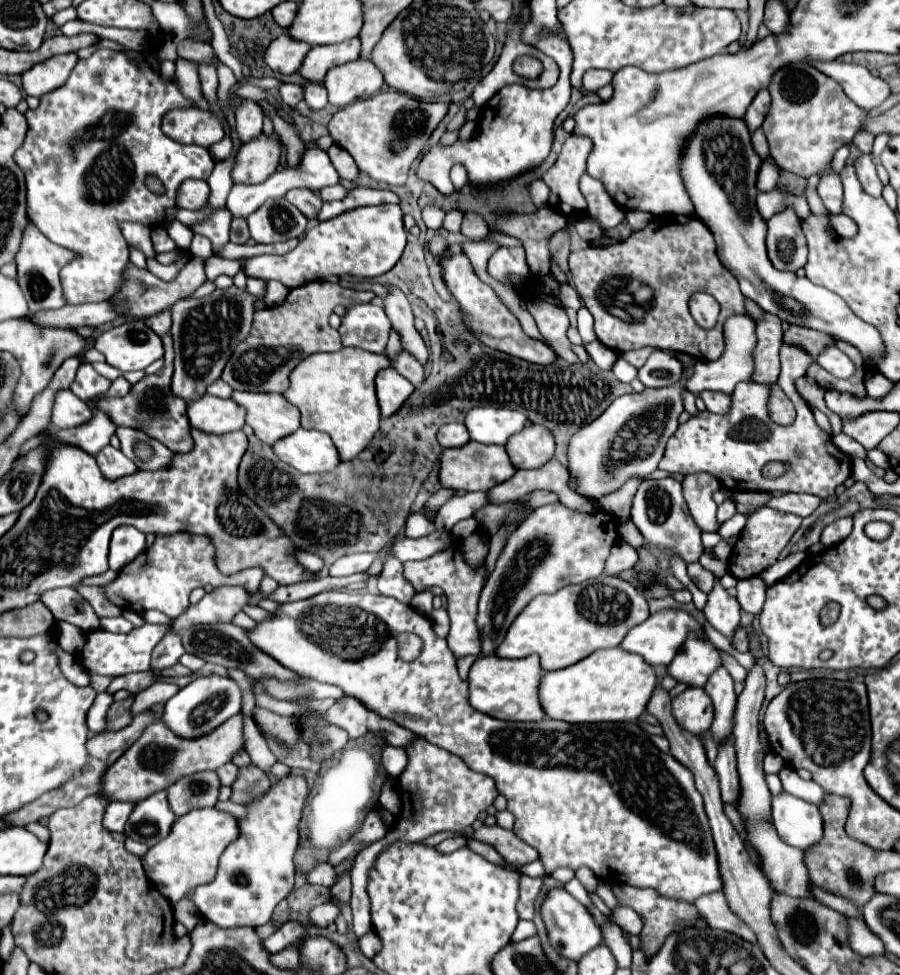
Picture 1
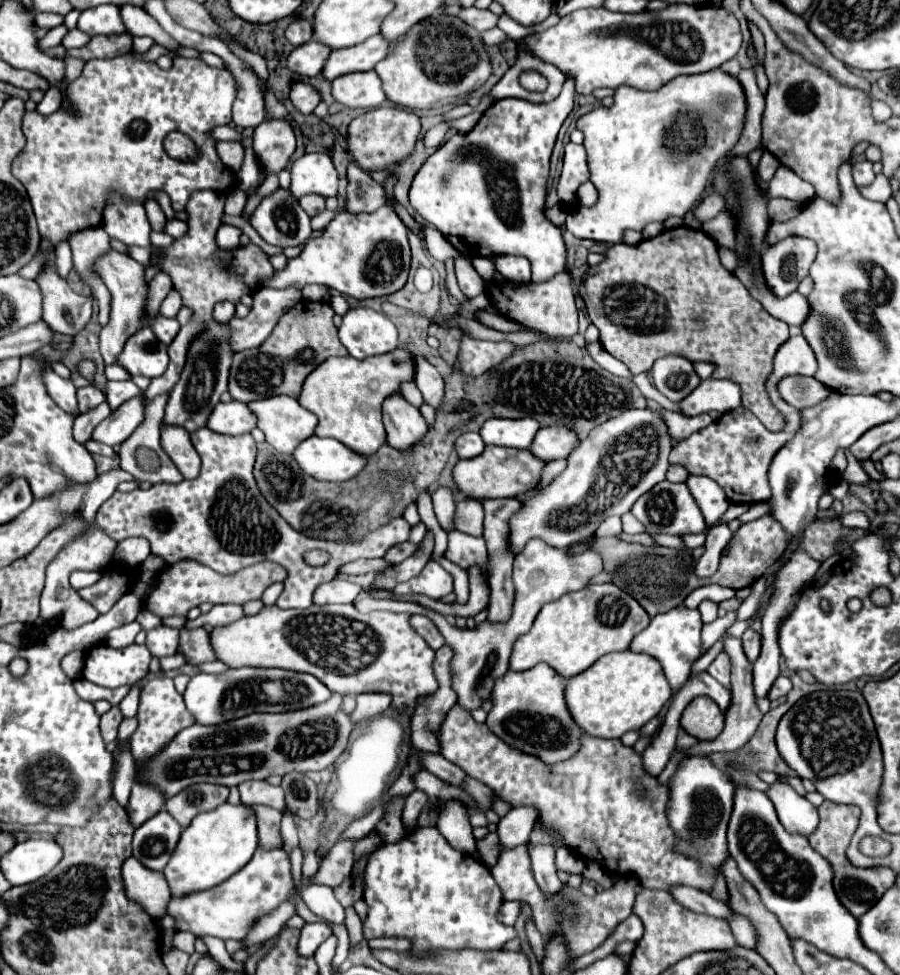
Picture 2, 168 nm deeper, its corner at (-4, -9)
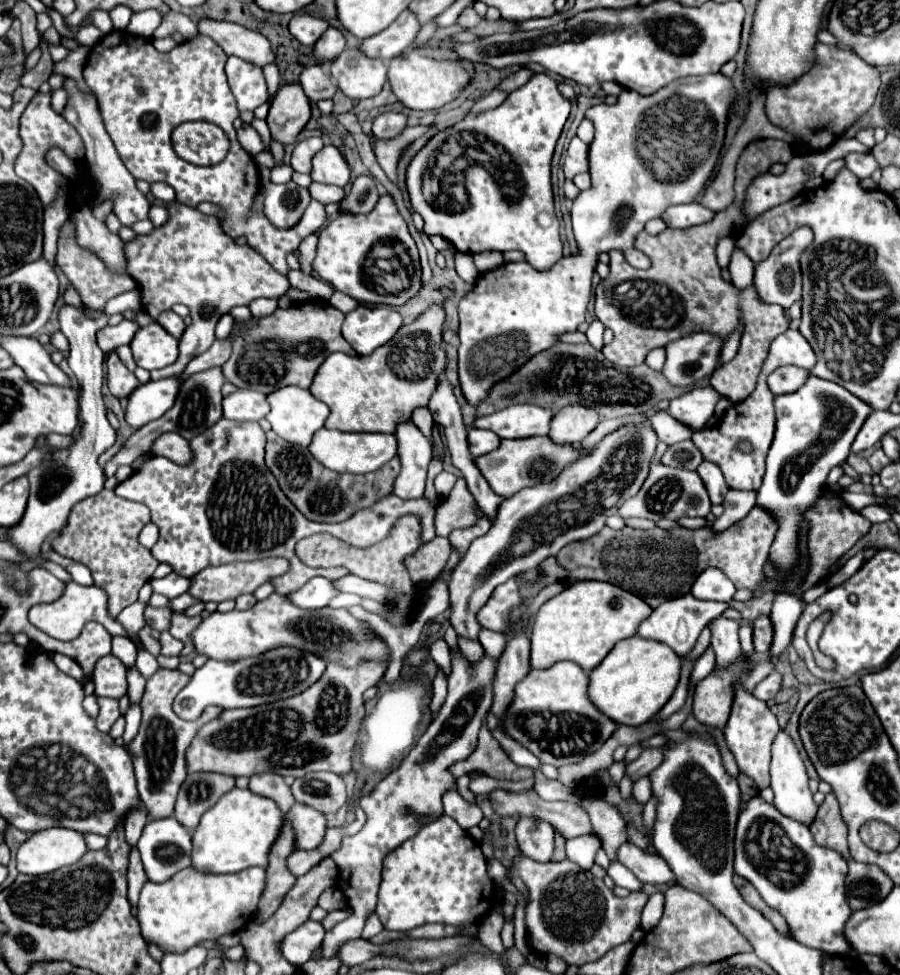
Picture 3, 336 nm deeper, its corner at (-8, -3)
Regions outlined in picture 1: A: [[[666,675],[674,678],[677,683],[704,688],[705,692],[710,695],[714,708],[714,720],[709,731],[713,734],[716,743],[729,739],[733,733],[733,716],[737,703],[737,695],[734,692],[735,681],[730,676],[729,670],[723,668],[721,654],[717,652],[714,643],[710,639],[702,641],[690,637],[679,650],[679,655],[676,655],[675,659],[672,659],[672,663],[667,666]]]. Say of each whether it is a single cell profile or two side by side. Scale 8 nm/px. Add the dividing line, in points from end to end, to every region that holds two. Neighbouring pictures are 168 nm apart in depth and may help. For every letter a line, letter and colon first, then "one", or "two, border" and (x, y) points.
A: two, border (722, 667), (719, 666), (707, 678), (704, 686)

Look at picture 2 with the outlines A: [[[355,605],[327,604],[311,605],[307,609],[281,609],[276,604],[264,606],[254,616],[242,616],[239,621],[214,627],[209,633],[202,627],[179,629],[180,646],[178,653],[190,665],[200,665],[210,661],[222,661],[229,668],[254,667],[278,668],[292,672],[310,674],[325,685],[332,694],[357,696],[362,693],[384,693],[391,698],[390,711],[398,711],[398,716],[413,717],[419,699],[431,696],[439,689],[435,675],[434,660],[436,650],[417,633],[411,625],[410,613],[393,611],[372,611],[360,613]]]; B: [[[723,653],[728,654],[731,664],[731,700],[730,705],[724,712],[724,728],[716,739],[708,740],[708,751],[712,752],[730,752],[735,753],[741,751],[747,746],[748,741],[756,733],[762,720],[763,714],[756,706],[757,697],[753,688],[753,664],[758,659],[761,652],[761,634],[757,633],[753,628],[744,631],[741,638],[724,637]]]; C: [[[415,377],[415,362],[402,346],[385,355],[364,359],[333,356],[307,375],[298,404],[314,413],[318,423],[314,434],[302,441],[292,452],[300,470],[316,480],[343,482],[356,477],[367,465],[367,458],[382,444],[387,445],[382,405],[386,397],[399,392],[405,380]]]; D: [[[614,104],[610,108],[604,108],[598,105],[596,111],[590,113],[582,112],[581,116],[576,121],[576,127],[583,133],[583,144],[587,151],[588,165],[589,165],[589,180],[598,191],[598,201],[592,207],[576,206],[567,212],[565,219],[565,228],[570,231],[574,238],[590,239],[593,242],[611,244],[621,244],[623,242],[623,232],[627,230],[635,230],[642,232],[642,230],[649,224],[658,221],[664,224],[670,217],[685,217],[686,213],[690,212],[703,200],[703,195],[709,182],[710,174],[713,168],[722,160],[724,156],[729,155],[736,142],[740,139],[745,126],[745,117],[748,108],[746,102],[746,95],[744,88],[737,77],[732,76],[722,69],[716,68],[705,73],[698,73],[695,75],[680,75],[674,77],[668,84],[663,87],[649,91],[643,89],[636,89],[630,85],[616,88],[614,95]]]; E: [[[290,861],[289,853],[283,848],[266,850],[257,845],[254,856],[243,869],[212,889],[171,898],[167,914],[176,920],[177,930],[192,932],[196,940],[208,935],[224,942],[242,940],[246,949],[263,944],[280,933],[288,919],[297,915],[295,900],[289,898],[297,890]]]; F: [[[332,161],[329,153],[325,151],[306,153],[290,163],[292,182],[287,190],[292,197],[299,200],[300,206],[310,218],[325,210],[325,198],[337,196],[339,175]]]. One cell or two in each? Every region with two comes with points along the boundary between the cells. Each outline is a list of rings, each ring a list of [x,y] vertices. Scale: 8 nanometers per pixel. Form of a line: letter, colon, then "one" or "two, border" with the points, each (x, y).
A: two, border (210, 633), (210, 644), (219, 659)
B: two, border (741, 638), (742, 650), (752, 664)
C: two, border (314, 434), (322, 437), (336, 438), (366, 458)
D: one
E: two, border (288, 899), (266, 914), (243, 940)
F: two, border (325, 197), (310, 193), (304, 194), (298, 199)

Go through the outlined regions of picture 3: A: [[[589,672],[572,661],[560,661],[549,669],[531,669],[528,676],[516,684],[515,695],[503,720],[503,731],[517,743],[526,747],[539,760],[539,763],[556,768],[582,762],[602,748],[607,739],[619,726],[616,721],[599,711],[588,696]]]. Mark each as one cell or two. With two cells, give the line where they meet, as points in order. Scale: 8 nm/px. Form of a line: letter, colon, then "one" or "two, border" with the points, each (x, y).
A: one

